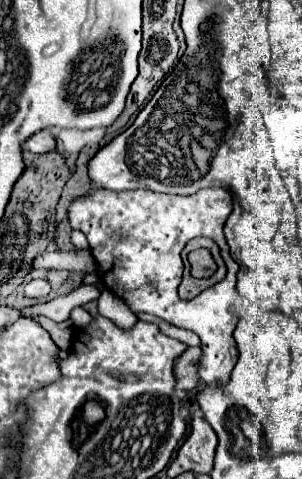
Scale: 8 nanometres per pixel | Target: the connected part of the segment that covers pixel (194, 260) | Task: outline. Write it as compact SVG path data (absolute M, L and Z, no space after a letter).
M205 248L193 250L189 254L189 264L191 264L191 276L193 278L209 278L217 270L209 250L205 250Z

